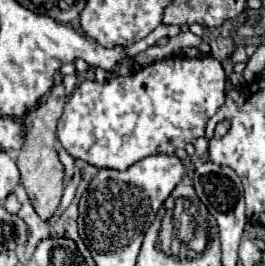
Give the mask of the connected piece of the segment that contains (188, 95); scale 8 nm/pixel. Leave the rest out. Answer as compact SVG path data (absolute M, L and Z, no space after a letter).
M172 56L162 62L154 62L130 76L118 76L106 84L86 80L74 90L74 94L64 106L64 114L58 120L58 140L72 158L86 160L96 168L126 170L128 166L146 156L172 154L176 148L184 148L184 144L204 136L206 122L224 104L224 86L224 68L214 56Z

